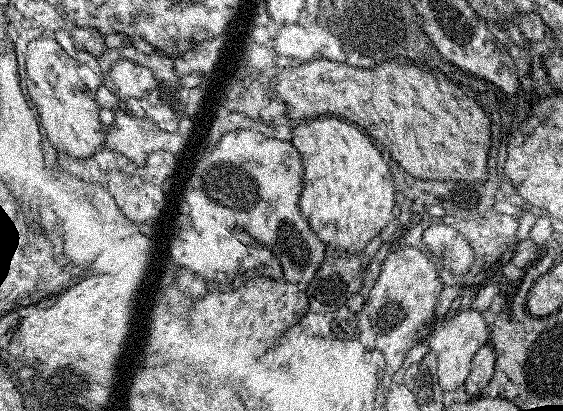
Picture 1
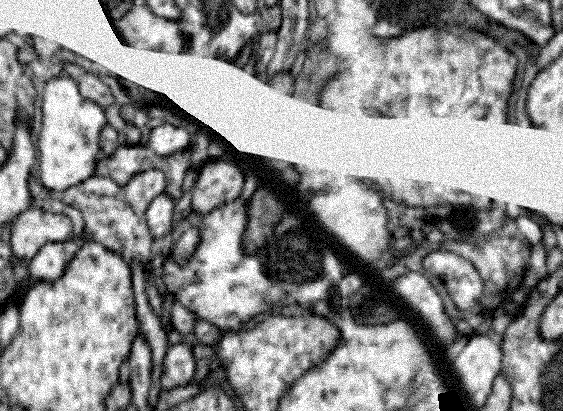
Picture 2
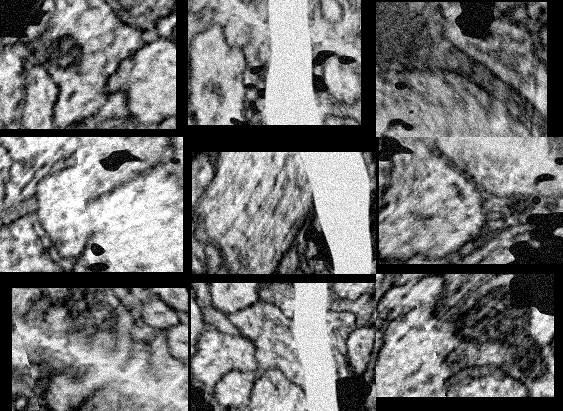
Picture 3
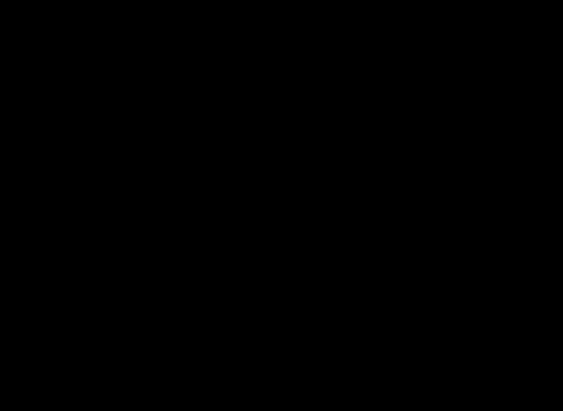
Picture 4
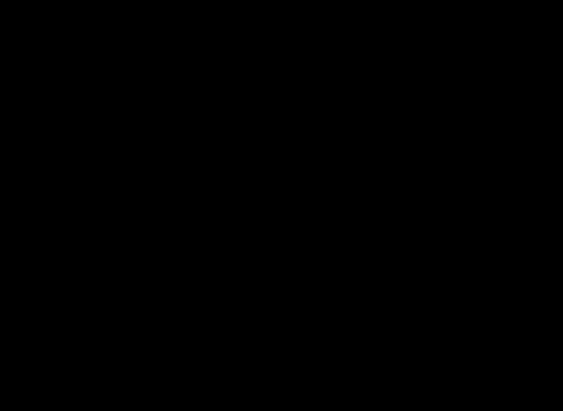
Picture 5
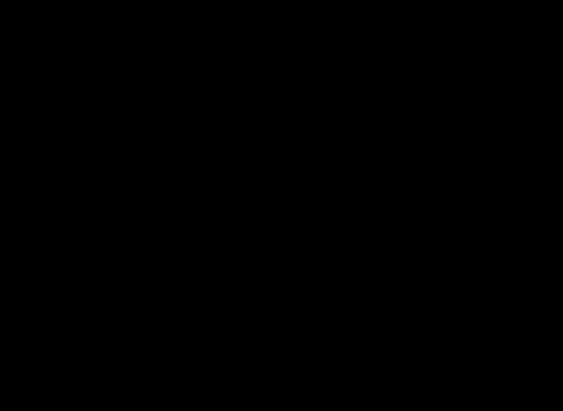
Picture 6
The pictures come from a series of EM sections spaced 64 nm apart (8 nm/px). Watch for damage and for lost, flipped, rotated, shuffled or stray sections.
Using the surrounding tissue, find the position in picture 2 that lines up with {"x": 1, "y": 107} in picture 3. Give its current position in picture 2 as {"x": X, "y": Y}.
{"x": 391, "y": 388}

